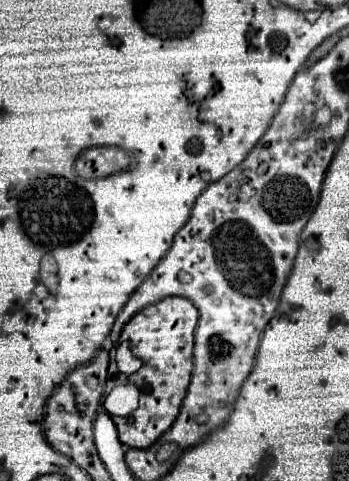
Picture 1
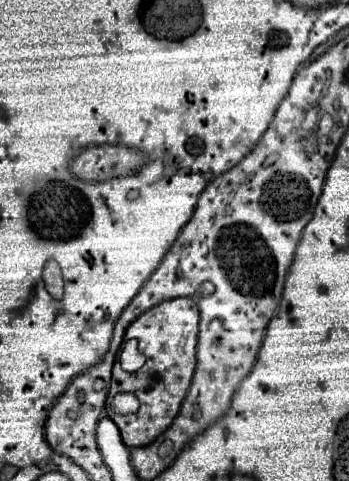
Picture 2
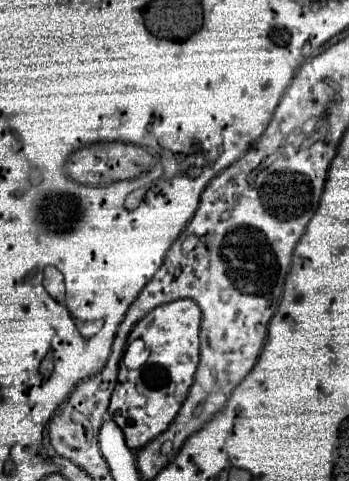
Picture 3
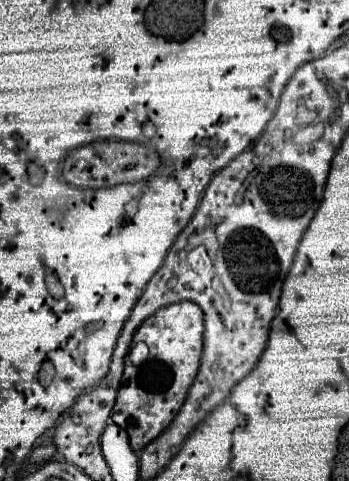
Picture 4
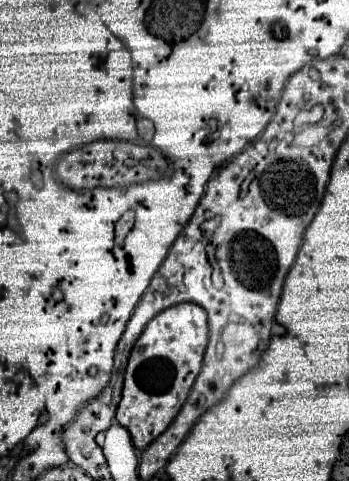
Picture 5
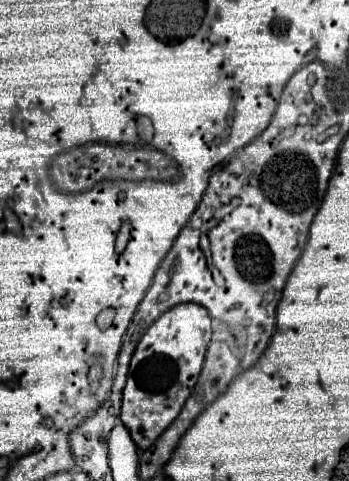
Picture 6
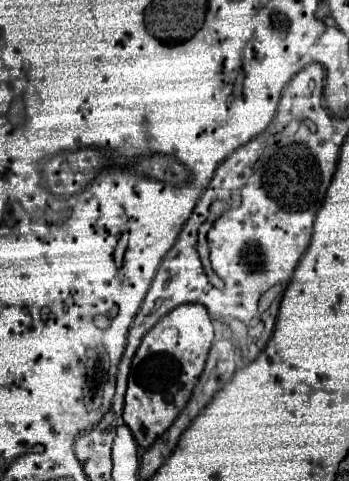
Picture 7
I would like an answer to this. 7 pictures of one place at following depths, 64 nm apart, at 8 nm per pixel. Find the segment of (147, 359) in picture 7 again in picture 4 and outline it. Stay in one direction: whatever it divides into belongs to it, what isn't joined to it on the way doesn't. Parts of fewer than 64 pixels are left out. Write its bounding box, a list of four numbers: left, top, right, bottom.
[112,302,204,450]

